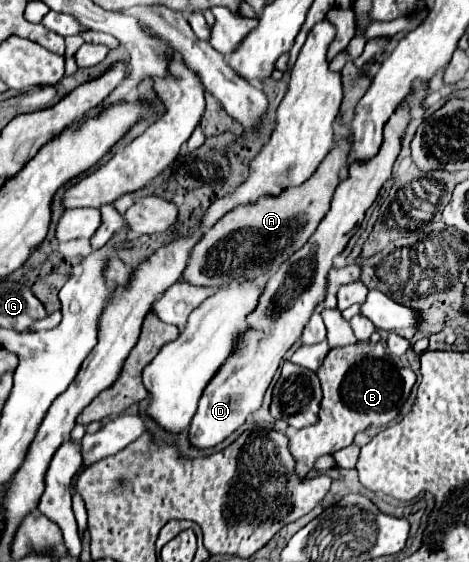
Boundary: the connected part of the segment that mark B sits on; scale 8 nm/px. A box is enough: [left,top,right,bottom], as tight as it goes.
[288,341,416,479]

